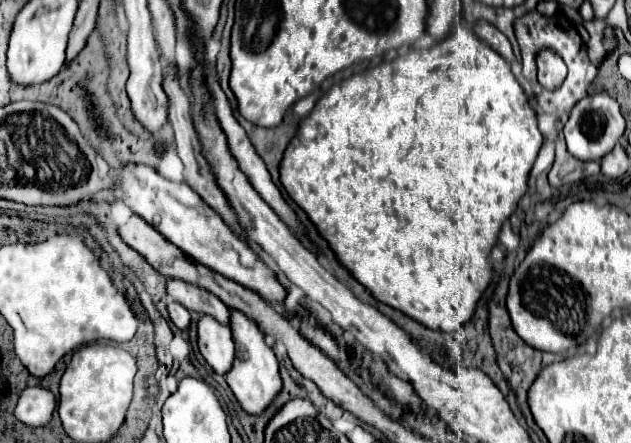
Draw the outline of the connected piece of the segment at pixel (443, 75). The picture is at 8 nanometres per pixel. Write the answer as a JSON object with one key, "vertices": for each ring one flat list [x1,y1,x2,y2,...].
{"vertices":[[456,25,454,33,438,43,434,49,410,51,396,57,396,63,384,63,368,73,358,73,334,85,300,123,296,137,290,141,288,151,280,163,280,181,288,195,308,213,310,221,318,227,320,235,330,243,340,263,382,303,410,315,428,329,454,333,472,319,476,303,492,281,490,251,498,241,498,233,508,217,518,207,518,201,528,191,528,175,542,147,542,133,536,123,536,113,528,95,510,71,510,65,492,47,480,41,466,25]]}

